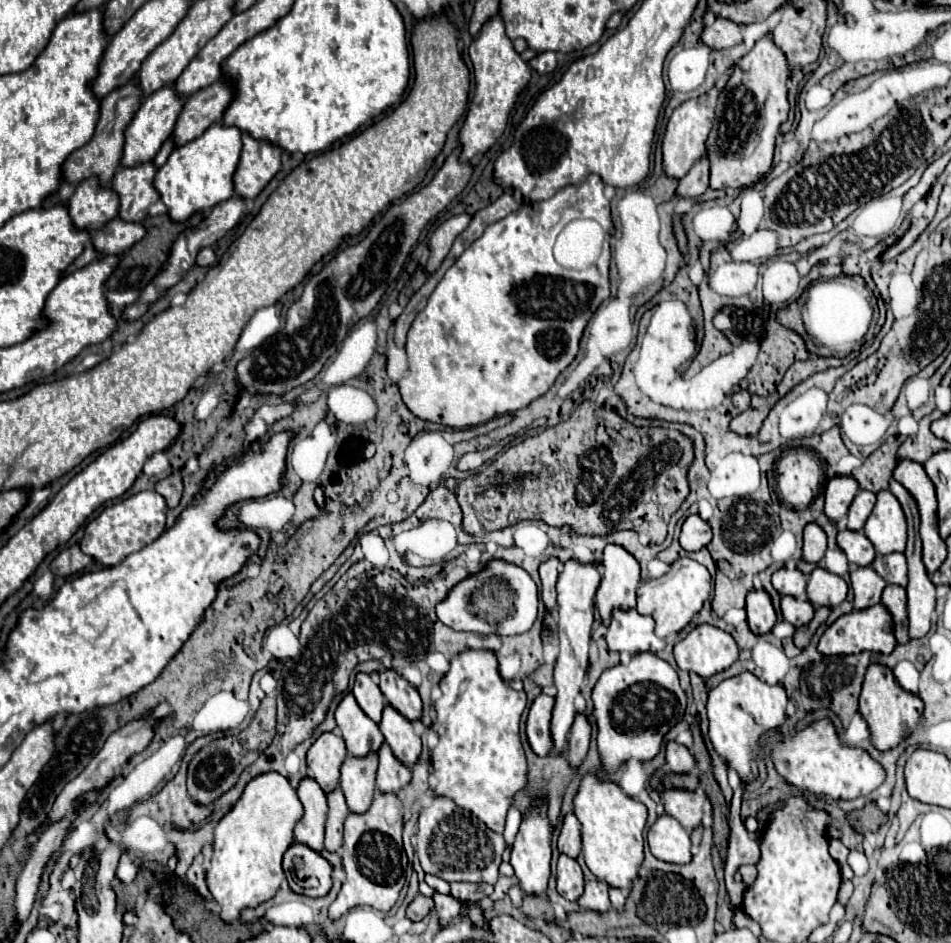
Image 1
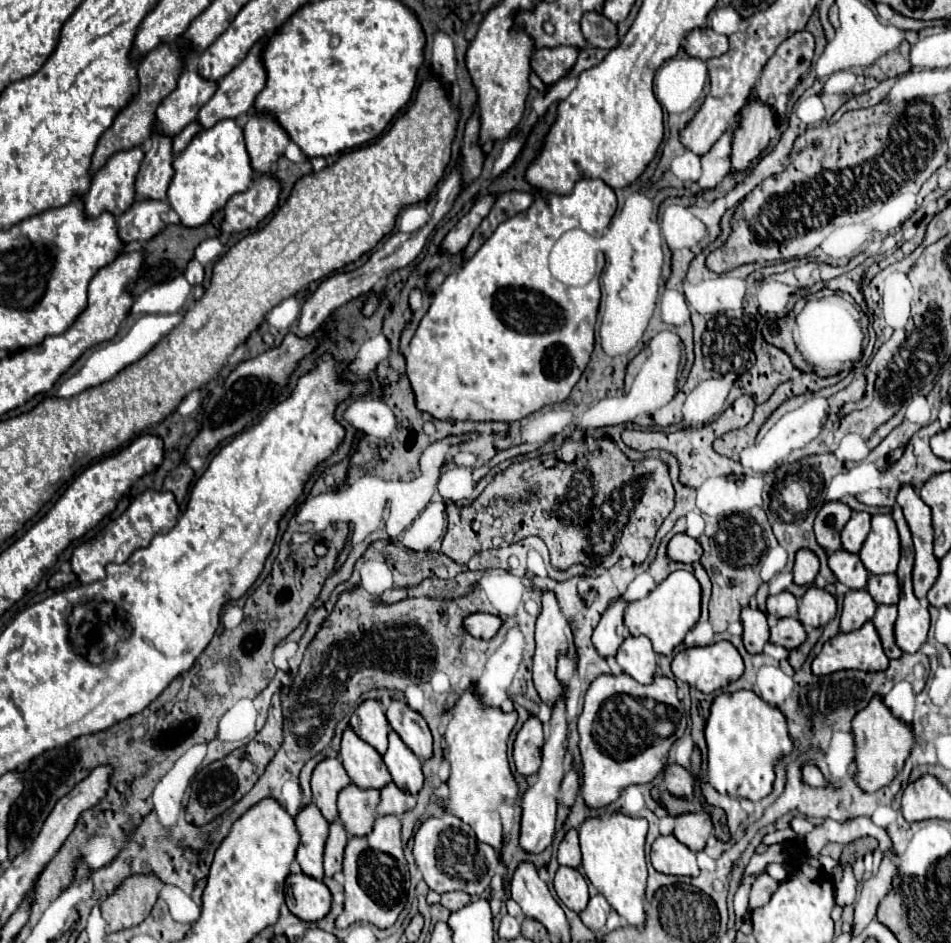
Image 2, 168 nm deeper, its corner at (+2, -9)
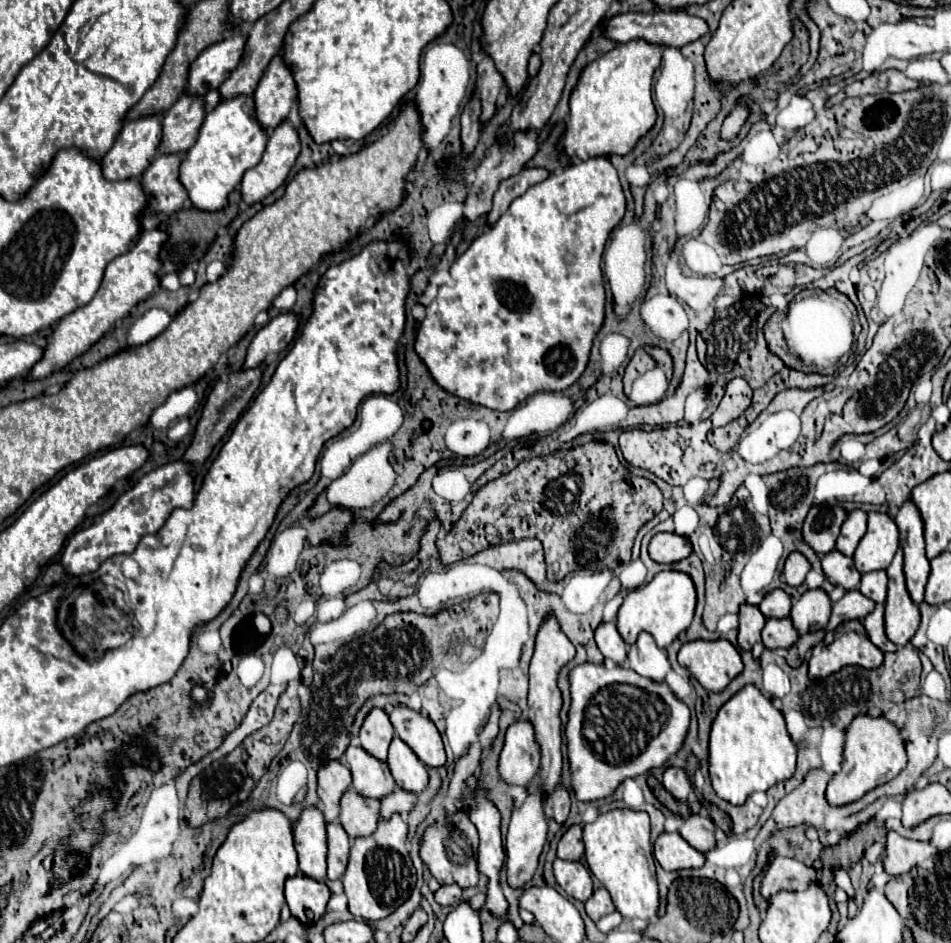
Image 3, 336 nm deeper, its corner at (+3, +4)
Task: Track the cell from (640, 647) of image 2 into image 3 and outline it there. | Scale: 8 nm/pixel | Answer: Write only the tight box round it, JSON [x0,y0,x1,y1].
[628,633,670,681]

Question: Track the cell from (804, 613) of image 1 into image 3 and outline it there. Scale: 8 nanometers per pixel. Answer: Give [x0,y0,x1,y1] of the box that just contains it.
[762,617,798,649]

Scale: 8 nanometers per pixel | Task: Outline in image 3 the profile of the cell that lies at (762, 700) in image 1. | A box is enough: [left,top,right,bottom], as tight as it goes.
[710,685,796,805]

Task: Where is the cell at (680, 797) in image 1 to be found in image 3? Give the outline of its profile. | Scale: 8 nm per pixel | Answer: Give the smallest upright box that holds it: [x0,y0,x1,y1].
[680,813,714,853]

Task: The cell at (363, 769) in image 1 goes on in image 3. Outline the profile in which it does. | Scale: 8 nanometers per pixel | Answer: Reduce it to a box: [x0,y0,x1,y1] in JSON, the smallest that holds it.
[340,789,380,837]

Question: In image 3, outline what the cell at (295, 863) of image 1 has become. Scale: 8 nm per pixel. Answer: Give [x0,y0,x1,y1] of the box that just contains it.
[286,873,330,925]

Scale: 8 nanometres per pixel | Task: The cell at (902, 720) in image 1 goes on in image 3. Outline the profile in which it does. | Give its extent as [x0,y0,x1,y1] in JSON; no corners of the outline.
[826,715,906,805]

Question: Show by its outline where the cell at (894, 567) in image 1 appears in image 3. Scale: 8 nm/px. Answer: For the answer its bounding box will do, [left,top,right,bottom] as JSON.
[860,569,888,603]

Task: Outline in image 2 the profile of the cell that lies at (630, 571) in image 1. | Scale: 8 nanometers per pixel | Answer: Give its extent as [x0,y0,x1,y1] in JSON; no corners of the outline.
[591,600,629,658]

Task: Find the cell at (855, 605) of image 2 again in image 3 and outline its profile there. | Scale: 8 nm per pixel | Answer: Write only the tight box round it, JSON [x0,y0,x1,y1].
[826,589,874,631]

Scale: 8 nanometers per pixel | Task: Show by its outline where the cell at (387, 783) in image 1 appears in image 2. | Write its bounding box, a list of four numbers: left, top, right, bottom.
[377,782,415,816]

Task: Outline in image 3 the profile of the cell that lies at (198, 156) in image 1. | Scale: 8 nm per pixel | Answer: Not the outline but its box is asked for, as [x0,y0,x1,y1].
[178,95,268,211]

